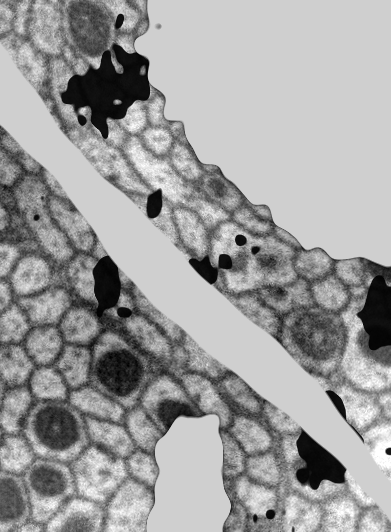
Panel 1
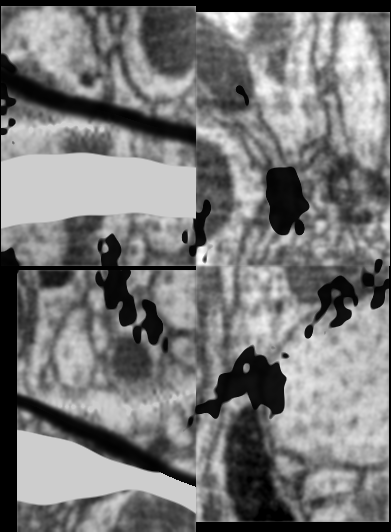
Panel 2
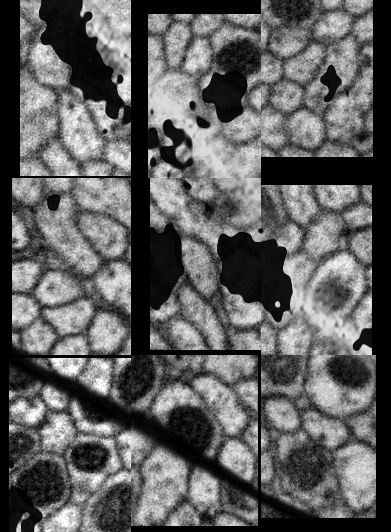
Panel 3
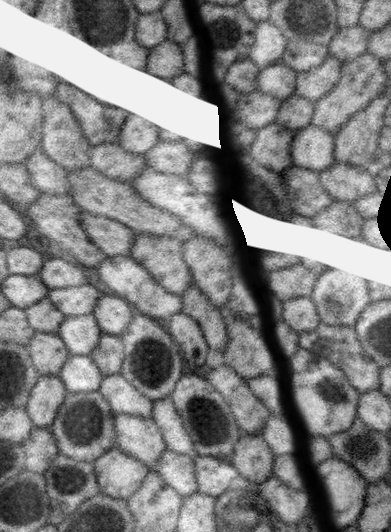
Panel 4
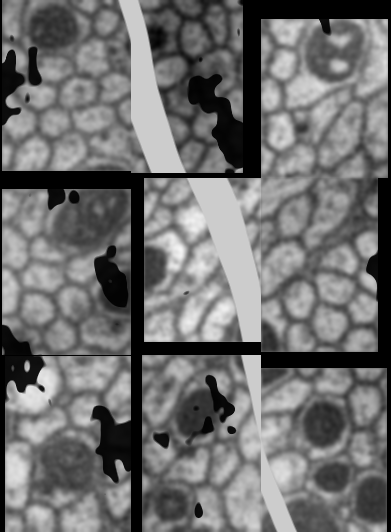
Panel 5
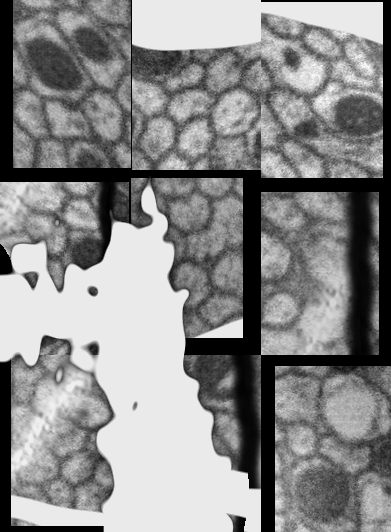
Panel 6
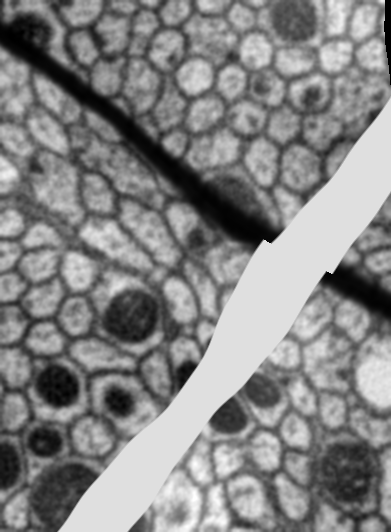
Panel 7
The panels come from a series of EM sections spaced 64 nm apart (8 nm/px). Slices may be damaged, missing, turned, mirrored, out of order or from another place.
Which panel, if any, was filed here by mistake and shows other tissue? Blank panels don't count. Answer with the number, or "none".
2

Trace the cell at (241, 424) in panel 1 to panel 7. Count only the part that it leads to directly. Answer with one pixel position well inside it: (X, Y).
(295, 430)

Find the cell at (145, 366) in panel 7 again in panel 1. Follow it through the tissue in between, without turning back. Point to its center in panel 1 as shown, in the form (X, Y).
(143, 431)

